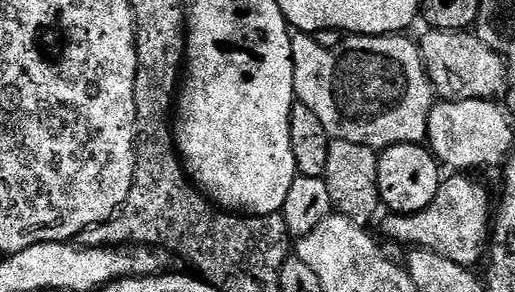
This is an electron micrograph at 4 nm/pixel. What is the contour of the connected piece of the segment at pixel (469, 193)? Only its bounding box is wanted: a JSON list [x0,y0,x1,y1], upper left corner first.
[380,175,494,269]

